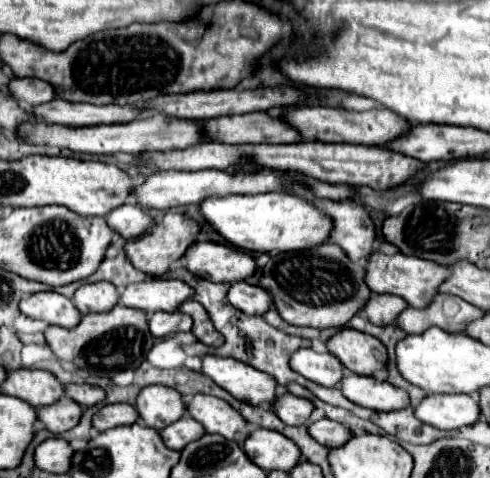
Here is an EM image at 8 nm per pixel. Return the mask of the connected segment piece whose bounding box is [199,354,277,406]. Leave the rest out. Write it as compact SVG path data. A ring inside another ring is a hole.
M207 354L201 358L199 372L209 376L217 386L247 404L271 404L277 396L277 382L271 380L271 376L265 376L263 372L239 360Z

